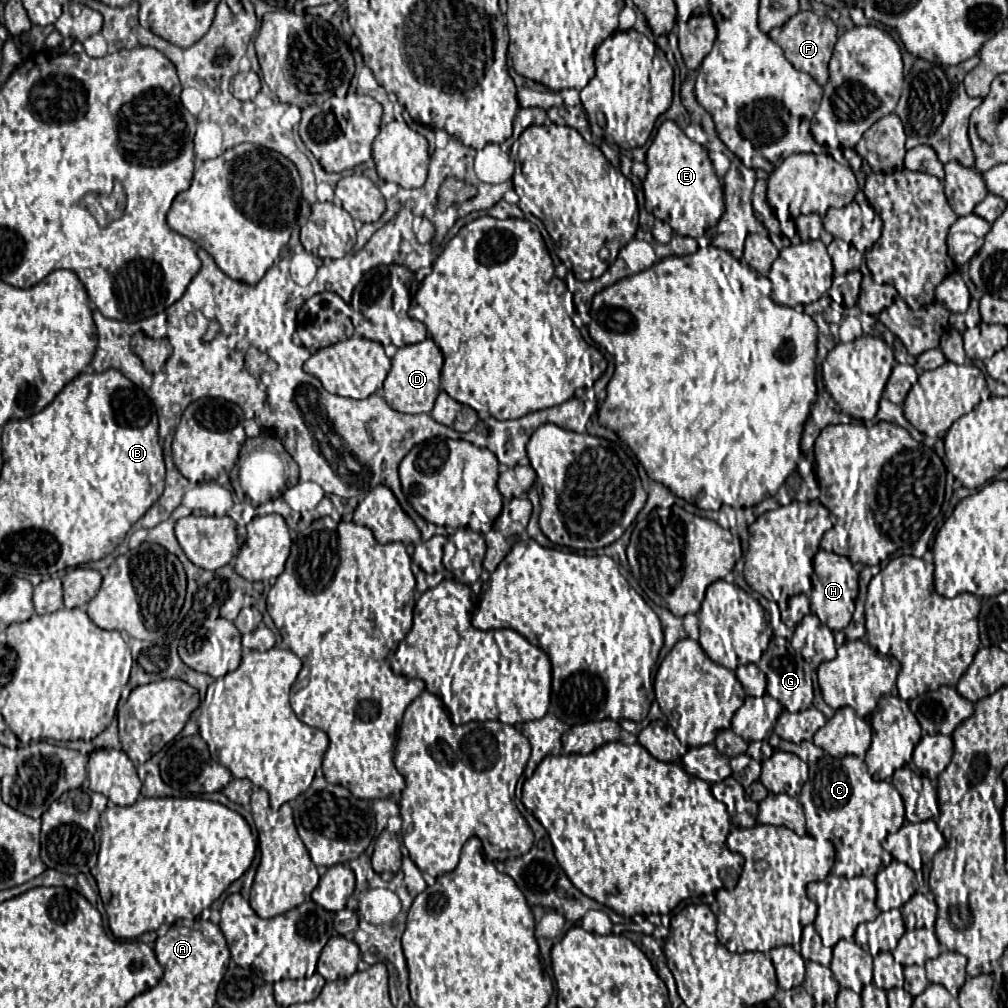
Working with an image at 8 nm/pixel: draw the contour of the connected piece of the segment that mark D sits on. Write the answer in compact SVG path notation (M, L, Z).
M427 338L423 342L397 348L391 362L393 362L393 366L385 378L387 404L393 410L405 412L405 414L431 412L435 398L439 394L439 376L441 376L441 366L443 366L443 354L441 354L439 346L431 338Z

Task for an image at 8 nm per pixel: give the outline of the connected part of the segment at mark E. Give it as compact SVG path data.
M671 120L663 122L647 150L647 176L643 180L645 208L655 218L667 222L677 234L699 238L707 228L713 228L723 210L723 186L713 170L707 150L695 140L687 138L685 132Z

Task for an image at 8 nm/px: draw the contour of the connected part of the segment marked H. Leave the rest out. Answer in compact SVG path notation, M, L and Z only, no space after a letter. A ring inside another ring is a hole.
M819 550L813 558L814 573L812 575L812 592L810 599L811 613L815 614L823 624L833 632L843 630L853 616L855 598L857 598L857 572L853 570L847 556L839 556L835 552Z

